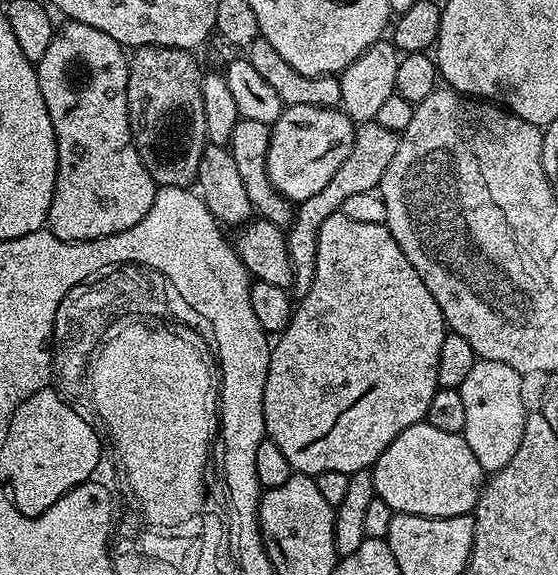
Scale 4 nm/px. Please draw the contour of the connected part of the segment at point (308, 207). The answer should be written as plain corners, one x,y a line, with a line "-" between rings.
360,122
355,128
353,148
349,148
349,156
345,156
341,168
333,172
333,180
317,192
317,196
309,196
309,200
298,203
294,211
289,229
286,231
289,260
293,264
293,290
296,295
302,296
309,292
313,284
313,272
317,264
315,242
319,238
321,226
330,214
344,209
346,202
359,198
362,194
374,191
385,176
385,168
393,161
399,147
399,135
389,128
383,128
376,122

